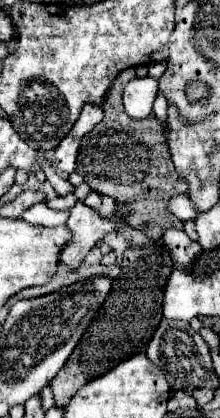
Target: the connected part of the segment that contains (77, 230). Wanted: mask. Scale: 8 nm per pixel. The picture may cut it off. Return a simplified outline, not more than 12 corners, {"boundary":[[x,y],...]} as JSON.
{"boundary":[[75,204],[67,218],[71,244],[61,262],[79,266],[87,252],[123,220],[103,220]]}

